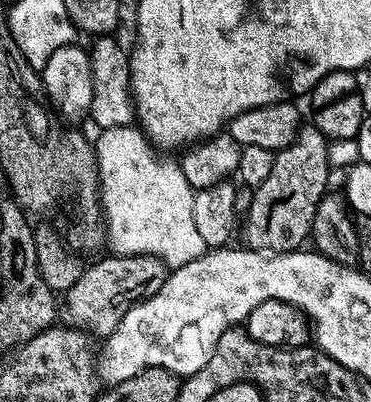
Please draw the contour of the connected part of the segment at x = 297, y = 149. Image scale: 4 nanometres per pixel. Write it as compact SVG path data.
M308 124L287 148L275 151L274 169L262 185L253 189L242 218L247 249L261 252L299 250L309 241L316 206L323 200L330 186L327 160L329 143L323 132Z

